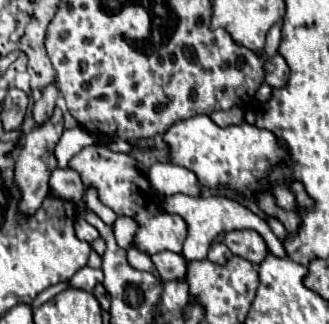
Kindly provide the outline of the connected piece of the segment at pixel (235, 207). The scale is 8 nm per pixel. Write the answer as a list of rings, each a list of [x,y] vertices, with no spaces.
[[[174,194],[170,198],[164,198],[162,202],[164,210],[170,210],[172,214],[178,214],[184,218],[184,222],[188,224],[188,236],[184,240],[184,248],[182,254],[184,258],[190,260],[204,260],[208,254],[210,244],[214,242],[214,238],[220,232],[230,232],[230,230],[242,230],[242,228],[252,228],[256,230],[267,245],[268,251],[280,258],[285,256],[285,249],[282,241],[280,241],[271,231],[270,226],[256,216],[252,210],[248,210],[246,206],[242,206],[240,202],[226,198],[226,196],[208,196],[208,198],[194,198],[194,196],[186,196],[186,194]]]

